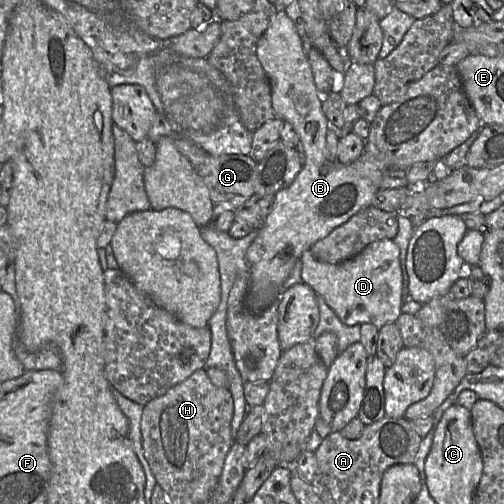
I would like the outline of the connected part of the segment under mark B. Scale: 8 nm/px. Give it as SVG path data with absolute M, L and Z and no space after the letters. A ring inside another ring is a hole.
M285 10L277 12L273 23L259 39L257 56L270 80L272 107L276 118L290 122L299 136L299 150L303 153L303 165L294 181L275 194L272 210L257 230L256 238L246 251L245 257L250 272L245 306L253 314L260 314L273 303L278 302L281 286L305 250L310 249L315 242L326 237L333 229L362 209L372 206L374 197L380 190L384 173L394 168L390 167L390 158L386 155L374 155L367 151L351 164L343 164L328 155L326 134L329 122L322 109L323 96L315 85L308 55L303 50L302 38Z

